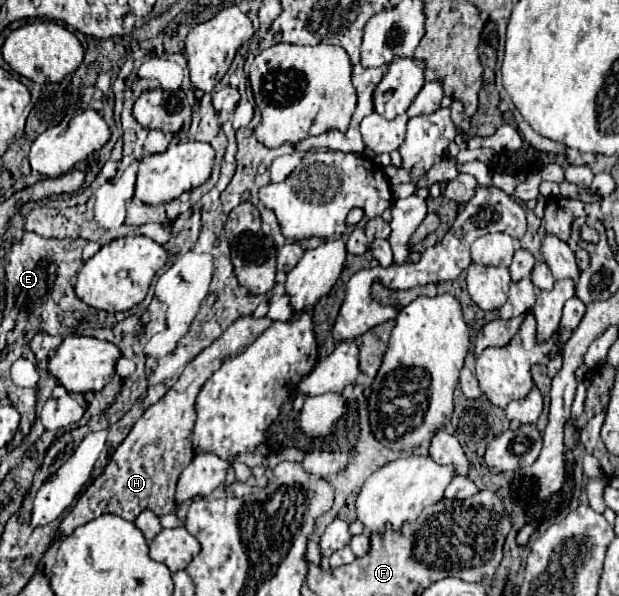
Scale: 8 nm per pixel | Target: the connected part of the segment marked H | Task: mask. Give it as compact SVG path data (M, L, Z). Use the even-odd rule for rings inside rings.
M244 315L242 319L236 319L210 347L206 347L196 359L186 365L174 387L158 403L148 407L144 415L136 421L128 437L114 451L104 473L96 477L92 485L78 497L70 513L60 523L60 537L70 535L76 527L104 513L114 513L126 521L134 521L142 509L152 509L158 517L176 511L174 489L180 473L190 465L194 457L190 437L196 421L194 403L200 387L216 369L220 369L224 359L242 353L270 325L270 317L258 319L254 315Z

